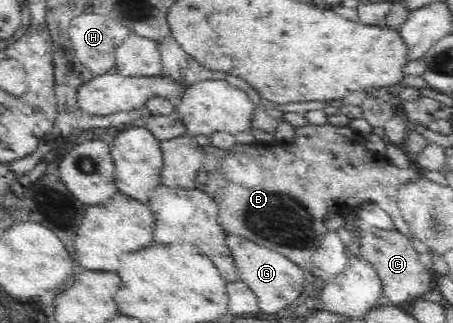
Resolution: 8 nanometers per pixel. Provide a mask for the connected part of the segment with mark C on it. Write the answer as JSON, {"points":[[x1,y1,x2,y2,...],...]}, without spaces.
{"points":[[370,226,360,228,359,234,360,258,376,269,376,275,382,284,382,304,399,307,409,300,423,298,426,292,434,288,433,272,424,267,418,258,418,251,412,246,407,235,396,228,384,230]]}

